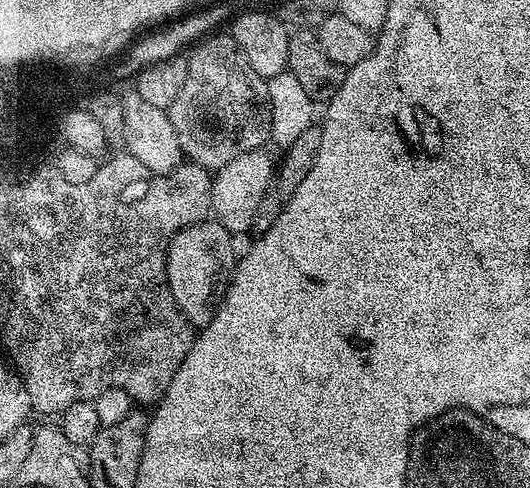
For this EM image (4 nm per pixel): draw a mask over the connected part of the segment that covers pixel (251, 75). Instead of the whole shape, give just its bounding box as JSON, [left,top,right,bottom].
[166,35,272,171]

